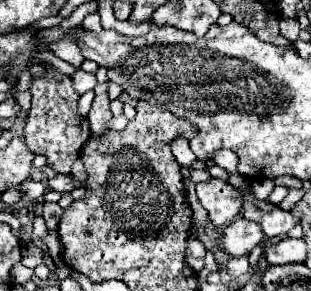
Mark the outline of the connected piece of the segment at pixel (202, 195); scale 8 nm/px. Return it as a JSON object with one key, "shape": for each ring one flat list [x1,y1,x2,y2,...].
{"shape":[[210,177,206,183,198,183,196,193,202,207,208,211,210,223,216,227,230,223,242,209,242,193,224,179]]}

